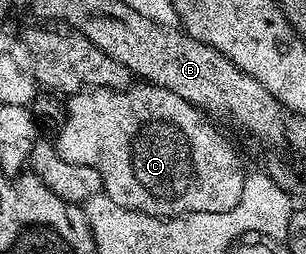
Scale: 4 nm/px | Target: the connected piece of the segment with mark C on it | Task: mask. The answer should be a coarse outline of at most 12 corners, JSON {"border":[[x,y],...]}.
{"border":[[177,93],[66,100],[53,139],[154,219],[225,213],[245,168]]}

